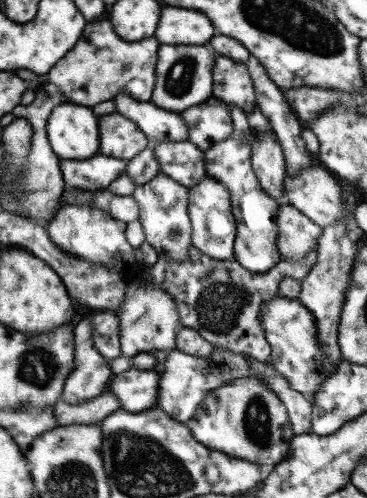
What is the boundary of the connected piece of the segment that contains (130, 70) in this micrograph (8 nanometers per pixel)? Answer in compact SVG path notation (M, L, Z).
M109 22L87 24L73 48L46 72L47 83L57 88L61 101L67 100L90 108L99 102L112 100L119 91L136 101L149 101L154 87L157 49L155 38L145 38L141 42L123 42L111 30Z

